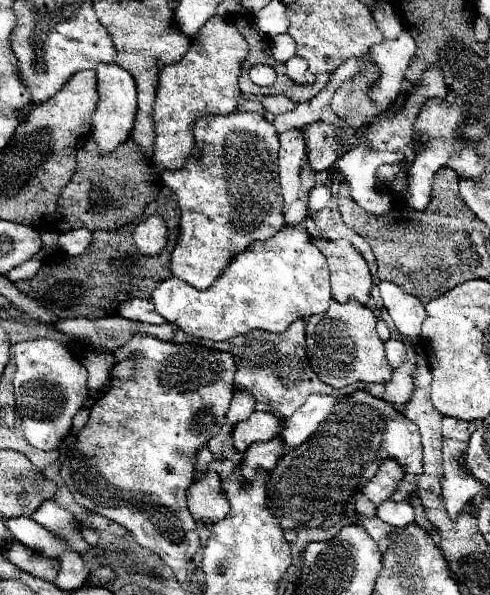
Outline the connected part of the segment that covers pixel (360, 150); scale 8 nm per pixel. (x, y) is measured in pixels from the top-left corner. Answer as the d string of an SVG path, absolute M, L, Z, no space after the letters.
M355 145L355 149L347 151L339 161L335 161L331 169L349 181L351 197L367 213L381 215L391 209L391 195L387 189L379 189L375 171L379 165L395 165L403 159L403 153L375 153L375 149L367 149L367 145Z

